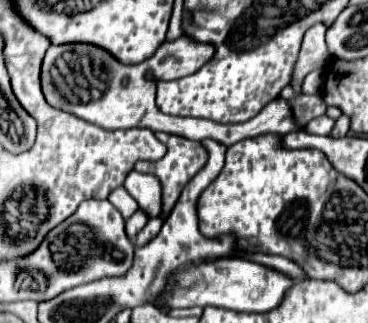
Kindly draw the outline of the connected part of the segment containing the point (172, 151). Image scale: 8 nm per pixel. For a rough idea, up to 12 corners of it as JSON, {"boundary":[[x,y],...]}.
{"boundary":[[155,133],[167,147],[159,161],[135,171],[161,183],[161,215],[169,215],[181,189],[203,169],[199,141]]}

